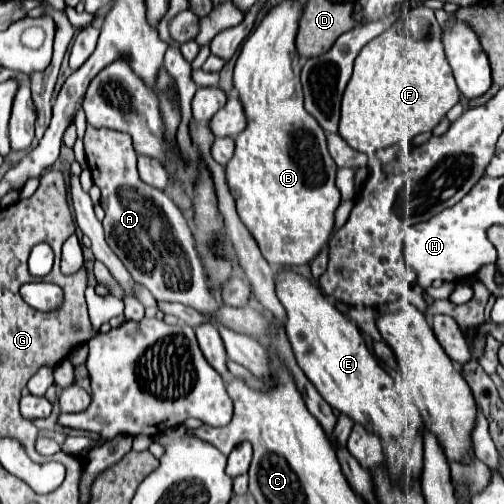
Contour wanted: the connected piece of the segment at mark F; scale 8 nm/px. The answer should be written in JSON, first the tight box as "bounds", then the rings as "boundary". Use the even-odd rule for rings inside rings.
{"bounds":[338,5,464,155],"boundary":[[[420,5],[402,13],[382,35],[374,37],[358,53],[354,61],[354,73],[342,97],[338,133],[352,149],[372,155],[378,149],[390,147],[400,141],[410,141],[424,131],[432,131],[444,117],[456,121],[464,113],[464,107],[462,103],[458,103],[458,99],[460,93],[452,77],[448,59],[444,57],[442,29],[434,17],[434,11]]]}

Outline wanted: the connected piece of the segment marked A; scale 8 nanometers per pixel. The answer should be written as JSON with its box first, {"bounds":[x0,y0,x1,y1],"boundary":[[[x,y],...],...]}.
{"bounds":[84,125,218,313],"boundary":[[[88,125],[84,149],[92,179],[102,191],[106,243],[120,257],[132,279],[148,287],[156,301],[176,301],[202,313],[216,311],[218,301],[208,287],[202,261],[194,249],[190,225],[164,191],[152,189],[138,177],[136,151],[128,133]]]}

